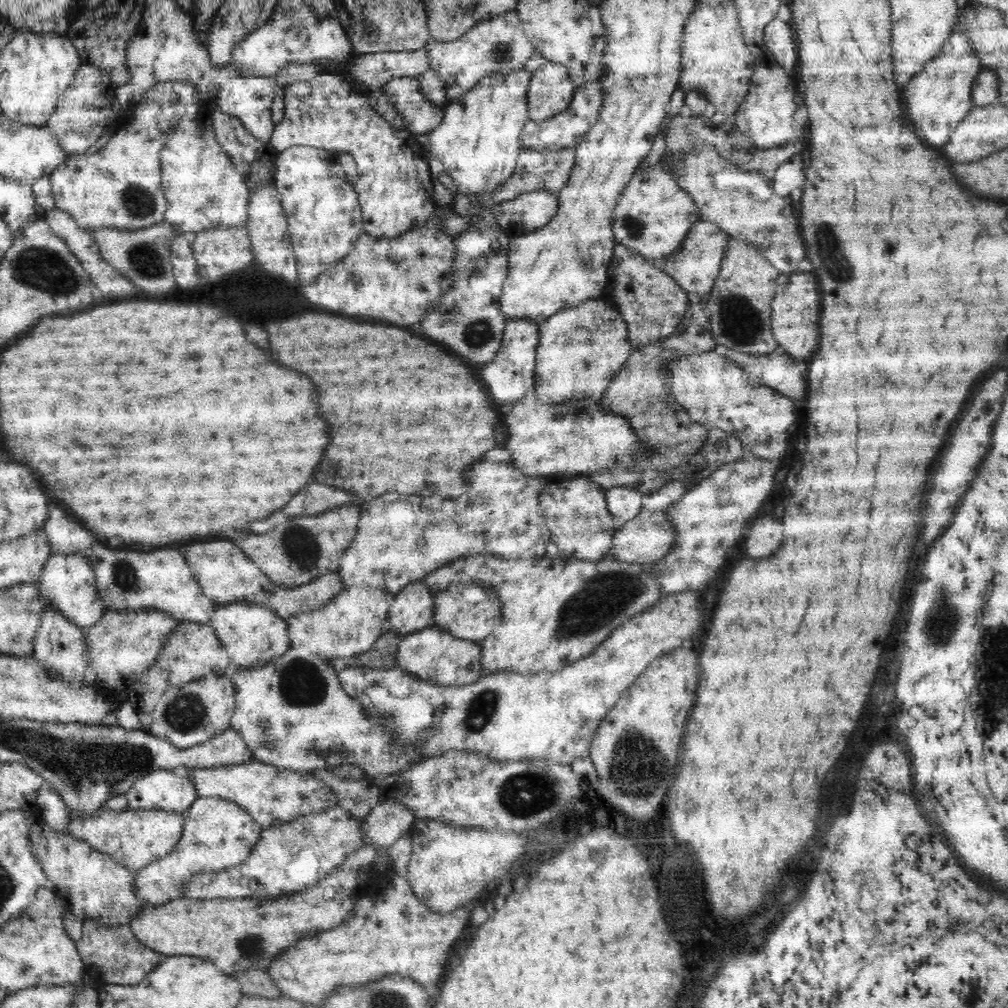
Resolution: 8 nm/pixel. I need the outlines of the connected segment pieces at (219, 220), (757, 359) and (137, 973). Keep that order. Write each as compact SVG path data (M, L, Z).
M199 105L198 110L192 114L186 114L183 119L175 126L175 129L168 135L165 145L162 147L162 151L159 152L161 160L161 177L162 188L167 200L167 208L165 210L164 220L172 225L174 228L178 227L179 231L184 233L192 233L197 235L204 230L208 230L212 227L230 227L230 226L245 226L248 224L248 205L250 204L249 198L251 196L250 188L246 184L244 177L240 174L233 165L231 158L226 154L226 151L222 148L222 145L217 141L215 132L212 130L212 116L213 107L210 105Z
M720 344L714 347L717 354L735 362L748 374L756 374L756 379L762 381L763 385L772 386L774 391L781 395L792 400L800 400L806 396L806 380L802 380L796 362L782 350L765 356L755 356L737 352Z
M96 919L83 922L82 938L75 942L86 970L94 980L104 980L107 989L116 985L136 986L163 959L156 951L142 944L131 930L131 923L104 926Z

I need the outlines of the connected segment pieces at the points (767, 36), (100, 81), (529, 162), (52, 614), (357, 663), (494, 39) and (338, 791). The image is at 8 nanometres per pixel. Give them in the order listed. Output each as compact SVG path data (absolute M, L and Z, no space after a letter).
M780 17L774 18L766 25L763 42L773 57L786 69L790 75L794 75L797 66L797 46L795 44L792 25L784 22Z
M82 63L75 72L74 80L52 111L46 127L69 155L82 155L103 135L114 95L110 74L96 65Z
M566 147L559 151L536 151L523 148L513 175L491 192L493 202L507 201L516 198L519 194L538 190L547 190L550 194L557 195L570 178L575 158L575 147Z
M45 604L41 616L41 625L34 639L33 656L40 665L46 667L50 675L58 675L74 685L86 683L89 679L90 653L86 645L86 630L76 626L54 609L52 605Z
M386 633L380 636L368 652L348 658L337 658L330 661L338 673L348 667L374 667L375 669L390 669L396 667L396 652L400 641L398 635Z
M516 9L498 14L496 18L482 20L471 26L460 38L452 42L440 42L430 37L423 46L430 57L432 70L438 73L446 85L446 102L460 98L484 76L512 69L524 69L536 51L523 31L522 20Z
M315 770L312 772L318 779L322 779L330 786L342 809L358 819L364 819L379 802L379 781L368 779L340 780L336 774L328 770Z

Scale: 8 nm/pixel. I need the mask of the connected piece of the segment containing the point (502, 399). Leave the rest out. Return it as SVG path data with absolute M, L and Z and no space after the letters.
M526 318L510 319L506 321L502 346L498 350L496 359L480 372L482 382L486 384L488 394L496 404L508 404L525 397L524 394L534 389L534 368L536 362L539 326Z

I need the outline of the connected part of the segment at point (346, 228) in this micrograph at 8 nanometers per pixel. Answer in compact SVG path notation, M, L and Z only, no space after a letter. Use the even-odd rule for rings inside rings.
M290 146L278 153L274 166L276 191L280 193L282 208L287 220L288 238L296 254L297 276L300 284L309 286L316 278L335 262L345 258L353 248L363 230L363 214L358 193L346 180L344 169L340 165L338 152L331 152L313 146Z

